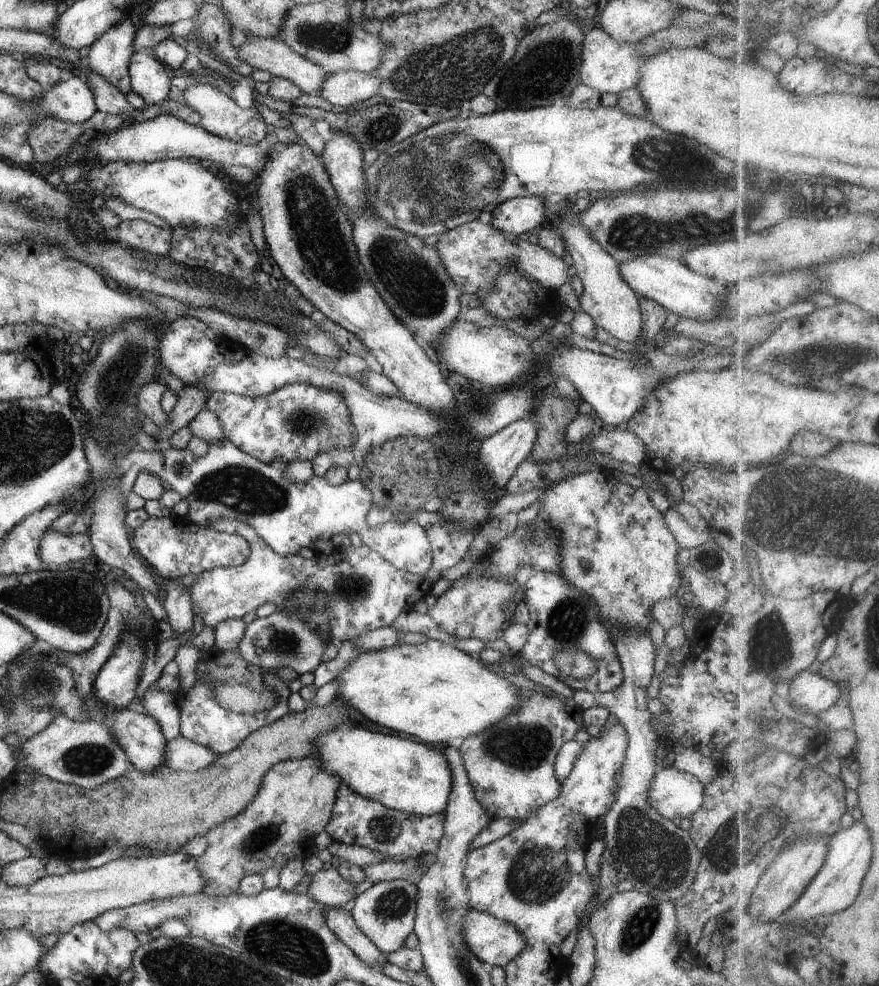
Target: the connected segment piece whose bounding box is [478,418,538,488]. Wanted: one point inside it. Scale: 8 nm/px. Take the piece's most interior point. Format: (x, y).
(502, 453)

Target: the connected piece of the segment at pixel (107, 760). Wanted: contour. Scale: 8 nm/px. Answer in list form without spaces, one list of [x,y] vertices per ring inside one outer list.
[[[58,715],[40,734],[21,742],[20,748],[15,749],[15,754],[19,767],[38,772],[38,775],[51,780],[88,790],[120,778],[133,768],[124,748],[116,742],[112,728],[94,718],[76,722],[72,718]]]

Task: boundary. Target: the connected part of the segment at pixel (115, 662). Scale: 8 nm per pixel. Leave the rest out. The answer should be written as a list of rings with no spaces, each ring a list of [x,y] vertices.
[[[134,632],[122,634],[118,648],[95,677],[94,696],[98,702],[118,710],[133,706],[145,658],[142,648],[142,640]]]

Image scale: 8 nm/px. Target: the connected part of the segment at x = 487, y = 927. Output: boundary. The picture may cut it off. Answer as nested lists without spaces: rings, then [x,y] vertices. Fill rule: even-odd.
[[[468,910],[462,928],[472,954],[489,968],[505,968],[528,946],[518,928],[480,910]]]

